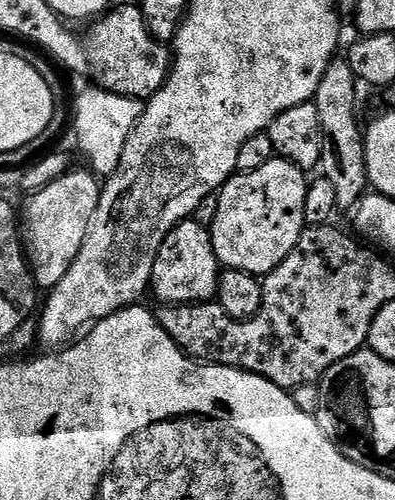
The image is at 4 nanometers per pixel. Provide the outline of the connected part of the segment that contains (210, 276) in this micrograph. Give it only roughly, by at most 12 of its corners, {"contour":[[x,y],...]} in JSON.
{"contour":[[188,219],[157,251],[150,292],[163,305],[218,294],[208,226]]}

